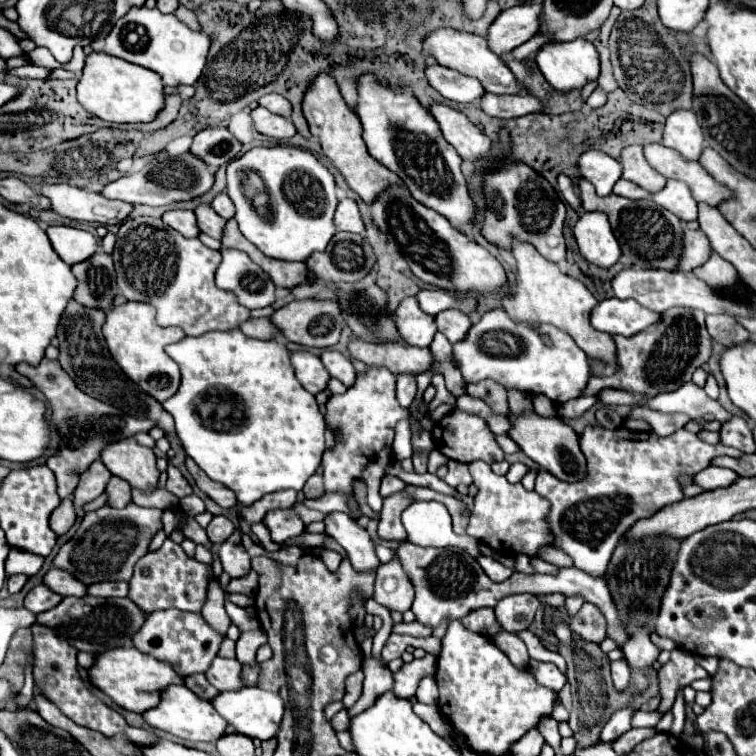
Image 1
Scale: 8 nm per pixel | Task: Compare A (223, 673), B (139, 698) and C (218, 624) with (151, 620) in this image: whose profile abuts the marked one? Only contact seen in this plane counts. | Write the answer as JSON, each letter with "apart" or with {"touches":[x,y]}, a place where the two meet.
{"A":{"touches":[211,663]},"B":{"touches":[158,659]},"C":{"touches":[210,625]}}

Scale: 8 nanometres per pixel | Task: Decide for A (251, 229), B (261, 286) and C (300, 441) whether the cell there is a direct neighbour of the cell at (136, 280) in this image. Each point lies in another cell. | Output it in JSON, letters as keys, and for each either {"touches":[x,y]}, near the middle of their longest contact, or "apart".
{"A":"apart","B":{"touches":[228,289]},"C":{"touches":[213,330]}}

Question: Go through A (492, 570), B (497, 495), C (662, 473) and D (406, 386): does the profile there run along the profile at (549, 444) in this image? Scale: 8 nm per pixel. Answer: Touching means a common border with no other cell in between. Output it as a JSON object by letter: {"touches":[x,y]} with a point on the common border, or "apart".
{"A":"apart","B":"apart","C":{"touches":[568,481]},"D":"apart"}

